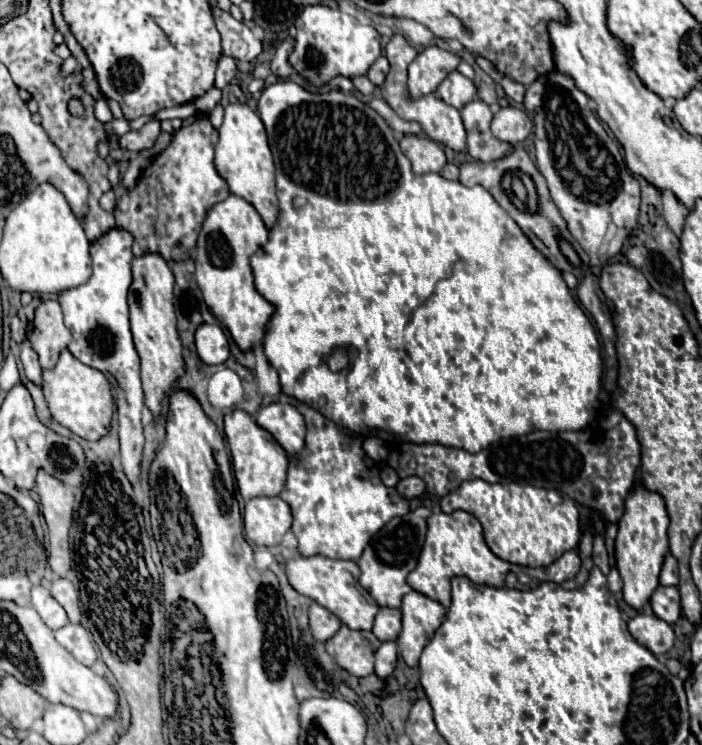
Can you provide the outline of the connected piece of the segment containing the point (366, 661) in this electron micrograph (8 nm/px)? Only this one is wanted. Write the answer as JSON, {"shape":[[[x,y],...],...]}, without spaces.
{"shape":[[[342,626],[328,642],[326,652],[336,658],[338,666],[342,666],[352,676],[364,678],[374,674],[374,654],[380,646],[380,640],[368,630],[350,630]]]}

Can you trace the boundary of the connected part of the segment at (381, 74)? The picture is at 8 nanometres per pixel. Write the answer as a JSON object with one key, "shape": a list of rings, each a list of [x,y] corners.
{"shape":[[[380,56],[380,58],[370,66],[370,70],[366,72],[368,80],[370,80],[372,84],[376,84],[376,86],[380,86],[380,84],[384,82],[386,74],[388,74],[388,60],[386,60],[384,56]]]}

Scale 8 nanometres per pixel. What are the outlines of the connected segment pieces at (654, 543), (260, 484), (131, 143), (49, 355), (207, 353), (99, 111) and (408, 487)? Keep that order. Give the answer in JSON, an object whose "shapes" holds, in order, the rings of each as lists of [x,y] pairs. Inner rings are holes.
{"shapes":[[[[636,488],[626,498],[626,512],[618,522],[618,536],[616,536],[616,566],[622,576],[622,594],[624,602],[634,608],[642,610],[650,604],[652,592],[658,588],[658,576],[664,564],[664,556],[668,554],[668,514],[660,494],[648,492],[646,488]]],[[[236,408],[224,416],[224,432],[232,452],[232,466],[234,476],[238,482],[238,490],[244,500],[256,496],[278,496],[286,484],[286,470],[288,470],[288,454],[286,450],[274,440],[274,436],[260,428],[250,414]]],[[[150,120],[140,130],[136,130],[136,132],[130,130],[128,134],[120,136],[120,148],[126,148],[130,152],[140,152],[140,150],[152,148],[152,144],[156,142],[160,132],[160,120]]],[[[42,298],[36,308],[36,318],[32,322],[30,340],[40,356],[40,366],[52,368],[58,354],[70,344],[72,334],[62,322],[62,310],[56,300]]],[[[200,324],[196,330],[196,350],[206,364],[224,364],[230,358],[230,346],[218,324]]],[[[104,98],[96,100],[94,104],[94,116],[100,120],[100,122],[112,122],[112,112],[108,108],[108,102]]],[[[408,476],[408,478],[402,478],[396,486],[396,490],[404,496],[404,498],[416,498],[416,496],[422,496],[424,490],[426,490],[426,484],[424,480],[420,480],[420,476]]]]}

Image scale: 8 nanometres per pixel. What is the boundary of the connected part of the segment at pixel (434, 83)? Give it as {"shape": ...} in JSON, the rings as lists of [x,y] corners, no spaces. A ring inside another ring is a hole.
{"shape":[[[440,46],[424,48],[416,60],[412,62],[412,76],[408,66],[408,90],[414,98],[430,94],[438,88],[438,84],[458,68],[462,58],[454,52],[448,52]]]}

